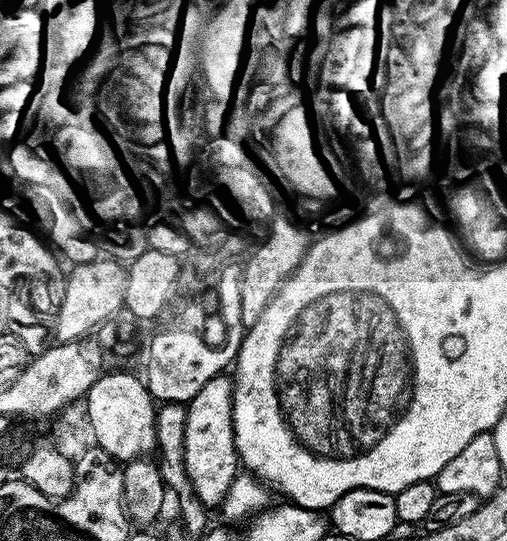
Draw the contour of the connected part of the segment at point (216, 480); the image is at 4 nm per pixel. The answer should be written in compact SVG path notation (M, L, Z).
M231 375L216 376L194 398L188 401L186 407L186 474L192 484L192 495L205 506L223 505L226 494L238 474L240 456L236 453L234 442L234 418L232 417L232 386Z

